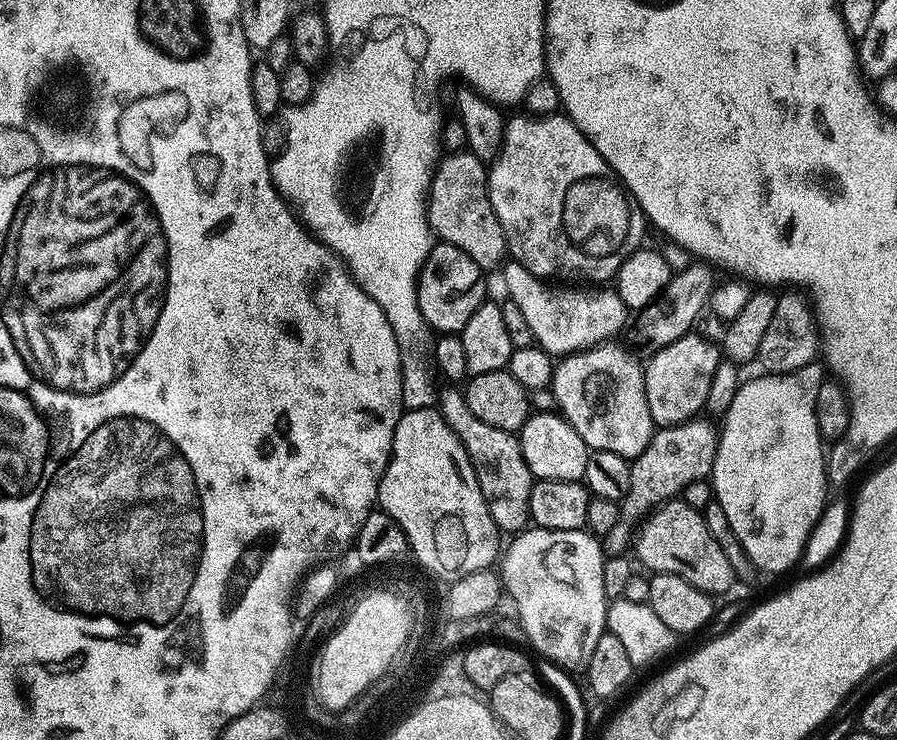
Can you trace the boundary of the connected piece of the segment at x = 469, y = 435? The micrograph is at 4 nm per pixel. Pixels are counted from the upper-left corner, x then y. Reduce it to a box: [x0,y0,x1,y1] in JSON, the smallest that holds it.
[438,386,534,534]

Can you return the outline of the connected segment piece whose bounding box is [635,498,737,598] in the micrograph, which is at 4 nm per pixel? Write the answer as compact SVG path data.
M683 499L669 500L660 505L639 528L635 559L640 559L649 568L644 567L649 573L678 574L678 578L686 578L690 586L716 598L723 592L730 591L732 584L737 583L730 558L726 558L726 554L722 554L722 546L714 542L714 534L710 534L703 515L692 509Z

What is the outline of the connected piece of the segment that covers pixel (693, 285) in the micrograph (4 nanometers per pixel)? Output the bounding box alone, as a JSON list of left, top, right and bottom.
[627,262,714,352]

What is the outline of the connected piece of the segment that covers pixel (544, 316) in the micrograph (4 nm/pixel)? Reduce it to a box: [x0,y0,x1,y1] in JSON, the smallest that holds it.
[503,262,629,358]

